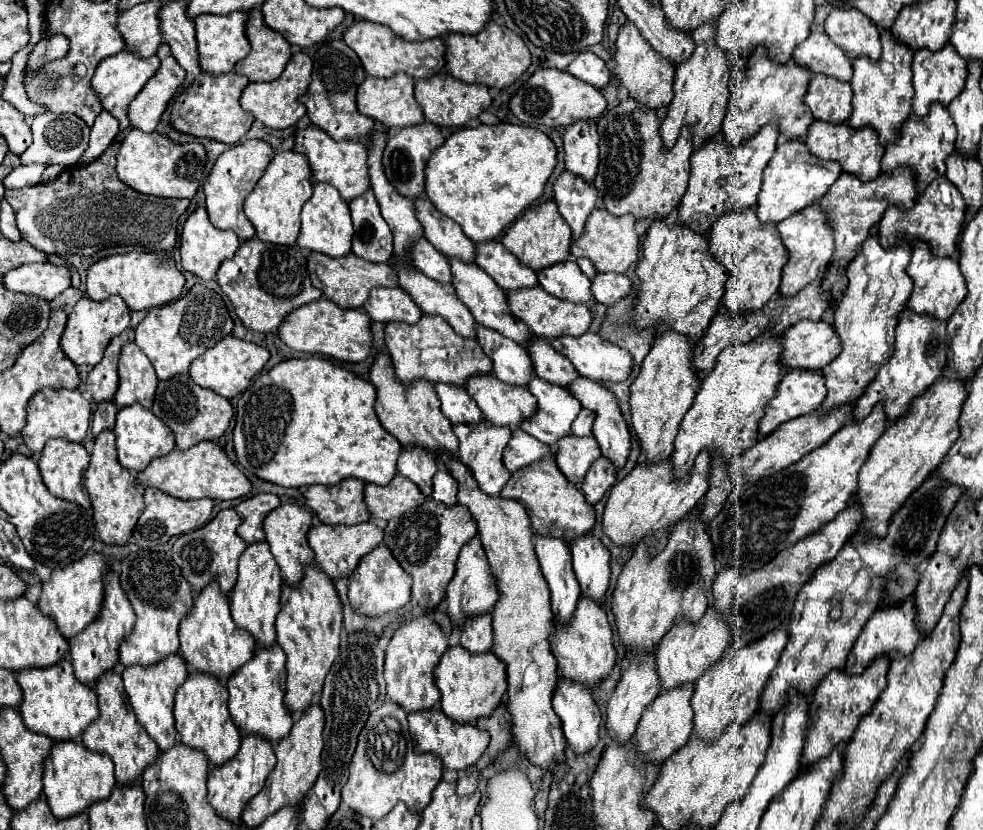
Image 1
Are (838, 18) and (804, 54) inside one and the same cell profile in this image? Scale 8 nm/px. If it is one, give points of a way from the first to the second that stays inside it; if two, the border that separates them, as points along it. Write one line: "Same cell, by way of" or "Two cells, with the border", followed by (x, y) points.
Two cells, with the border (822, 30), (829, 36), (829, 39), (833, 40), (833, 43), (835, 45), (838, 45), (845, 52), (845, 55), (851, 61)

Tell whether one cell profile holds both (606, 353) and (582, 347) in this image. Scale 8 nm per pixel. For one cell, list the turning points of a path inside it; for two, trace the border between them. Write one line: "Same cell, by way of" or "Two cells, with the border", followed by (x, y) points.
Same cell, by way of (590, 352)

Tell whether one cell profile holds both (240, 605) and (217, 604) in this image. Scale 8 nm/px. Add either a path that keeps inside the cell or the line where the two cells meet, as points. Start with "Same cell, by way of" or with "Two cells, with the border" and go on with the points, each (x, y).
Two cells, with the border (229, 596), (231, 617), (233, 618), (235, 625), (237, 625), (239, 629), (244, 629), (245, 631), (248, 631), (255, 638), (257, 647)

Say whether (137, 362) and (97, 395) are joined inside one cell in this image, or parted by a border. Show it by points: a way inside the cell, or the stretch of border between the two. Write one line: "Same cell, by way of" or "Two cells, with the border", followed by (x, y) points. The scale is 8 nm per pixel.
Two cells, with the border (113, 400), (115, 393), (118, 389), (118, 360), (121, 352), (121, 347), (127, 341), (134, 340)

